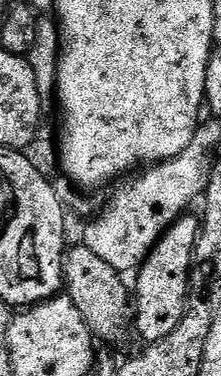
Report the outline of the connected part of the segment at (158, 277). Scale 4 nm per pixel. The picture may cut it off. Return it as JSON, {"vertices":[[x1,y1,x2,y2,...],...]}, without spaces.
{"vertices":[[182,216,177,221,171,223,161,238,151,248,146,261,138,267,136,277,138,277,138,287,132,290,132,306,136,313,133,315,132,322,138,325,138,334,143,338,143,343,159,342,164,340,180,324,180,320,186,314,188,303,186,298,190,294,190,271,194,264,194,247,198,245,198,232,200,229,199,219]]}

